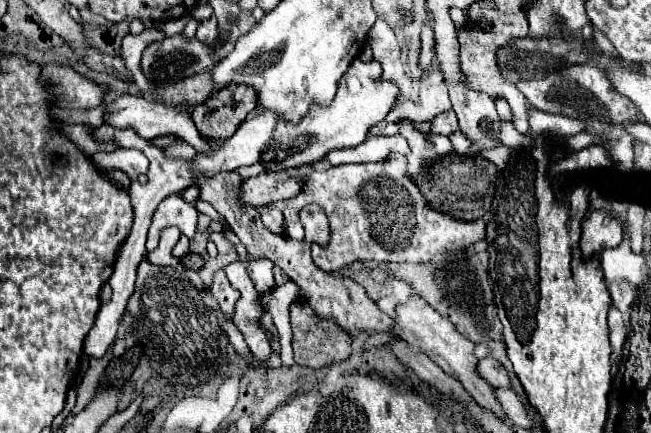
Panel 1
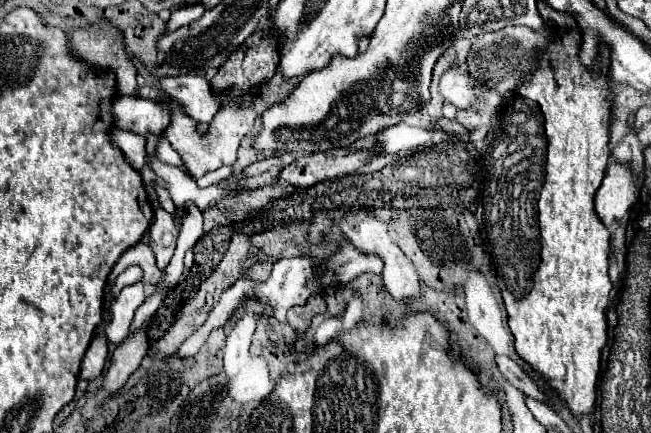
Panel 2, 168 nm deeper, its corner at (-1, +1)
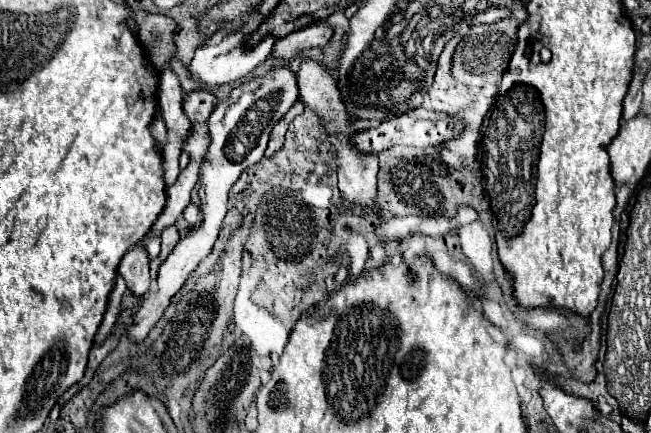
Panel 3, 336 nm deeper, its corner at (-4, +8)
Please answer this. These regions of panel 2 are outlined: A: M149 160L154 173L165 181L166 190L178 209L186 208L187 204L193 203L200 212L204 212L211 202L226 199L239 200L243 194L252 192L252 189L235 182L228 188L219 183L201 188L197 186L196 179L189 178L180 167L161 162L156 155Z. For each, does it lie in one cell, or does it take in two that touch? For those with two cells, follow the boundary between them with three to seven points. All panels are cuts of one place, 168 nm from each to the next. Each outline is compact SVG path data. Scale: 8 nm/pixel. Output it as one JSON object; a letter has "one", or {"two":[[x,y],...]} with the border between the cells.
{"A":"one"}

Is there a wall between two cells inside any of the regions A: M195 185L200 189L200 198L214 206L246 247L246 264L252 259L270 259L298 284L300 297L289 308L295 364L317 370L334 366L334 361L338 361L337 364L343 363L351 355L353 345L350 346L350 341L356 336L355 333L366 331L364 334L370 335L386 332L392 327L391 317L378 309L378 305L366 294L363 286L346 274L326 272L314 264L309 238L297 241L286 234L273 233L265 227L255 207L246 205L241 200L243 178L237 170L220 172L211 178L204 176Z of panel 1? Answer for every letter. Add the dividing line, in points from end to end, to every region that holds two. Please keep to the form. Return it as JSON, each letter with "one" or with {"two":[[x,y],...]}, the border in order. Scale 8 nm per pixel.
{"A":{"two":[[300,297],[319,316],[331,318],[353,335]]}}

